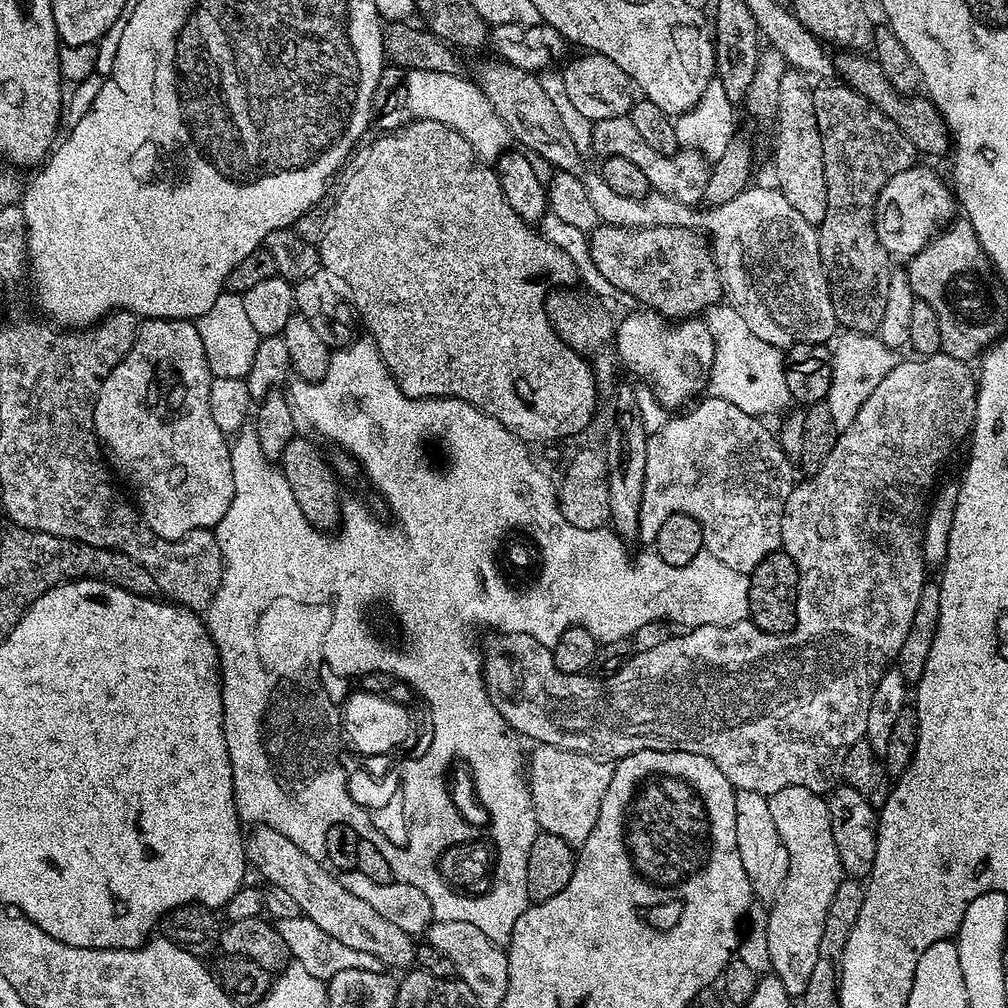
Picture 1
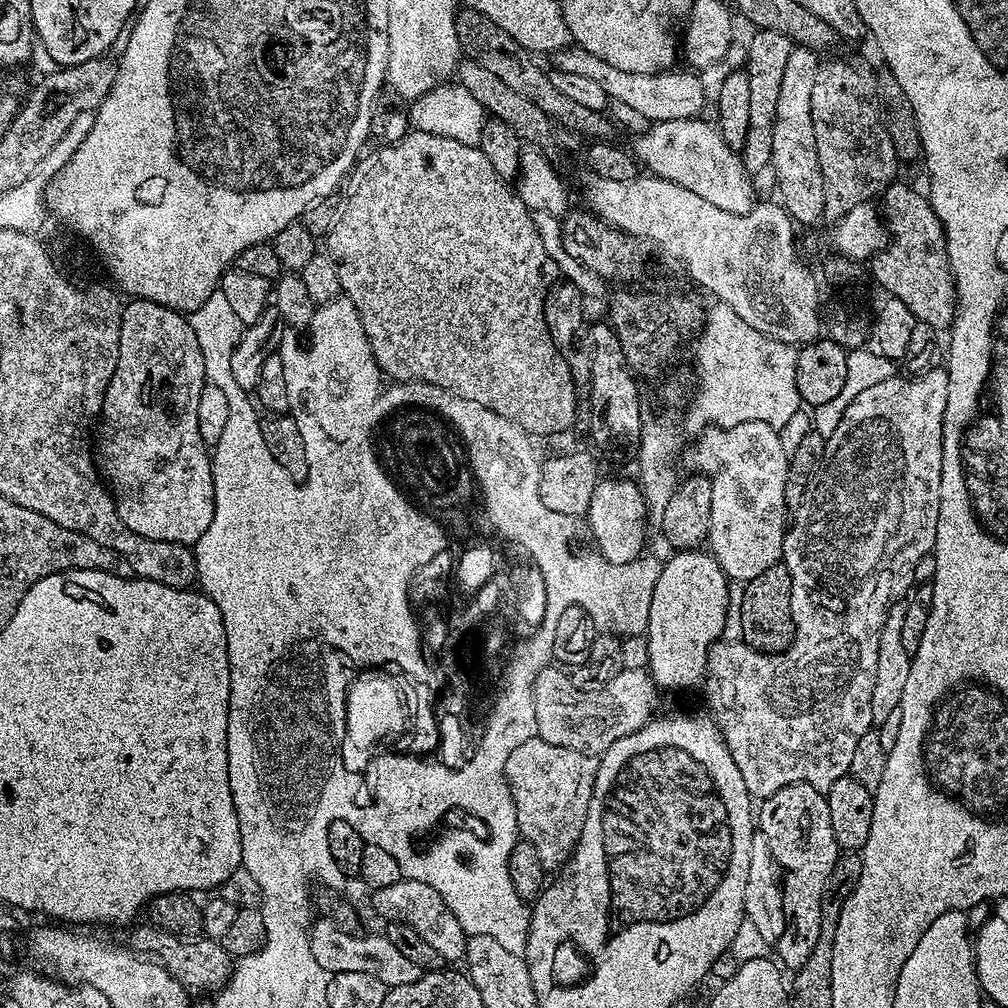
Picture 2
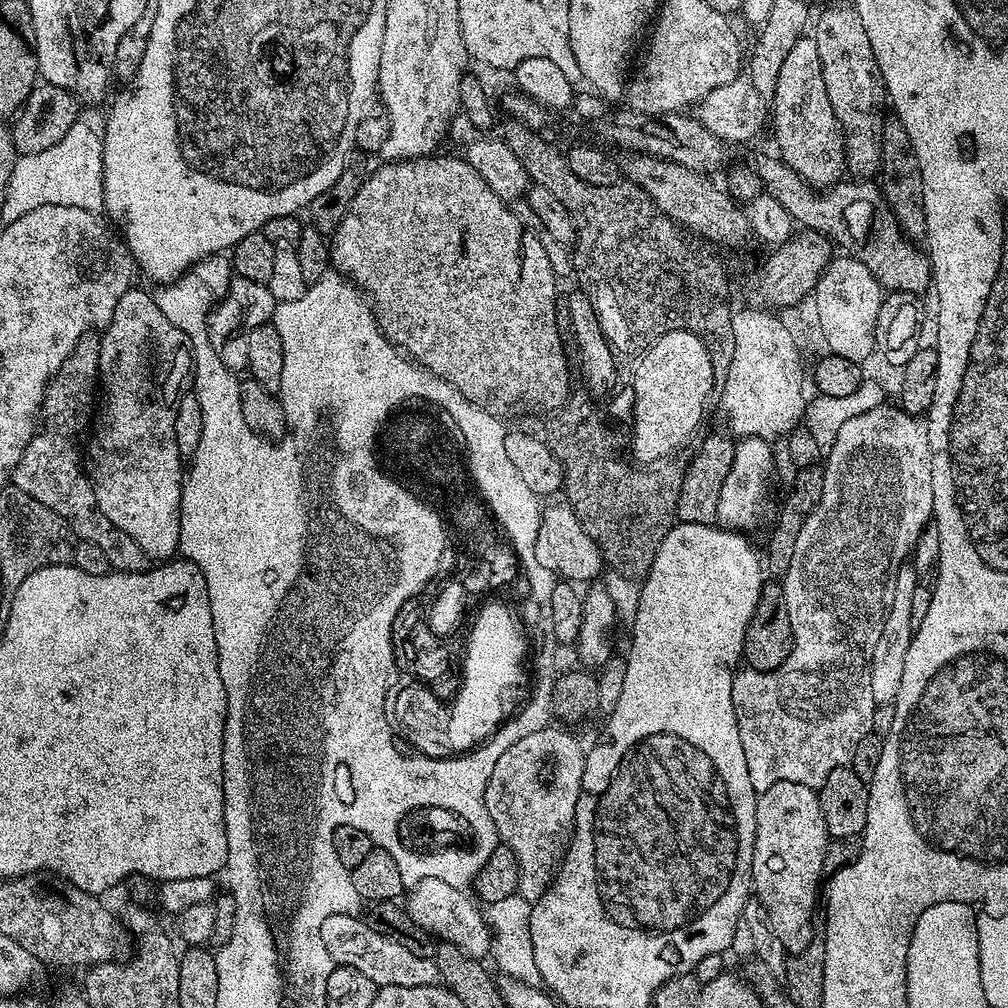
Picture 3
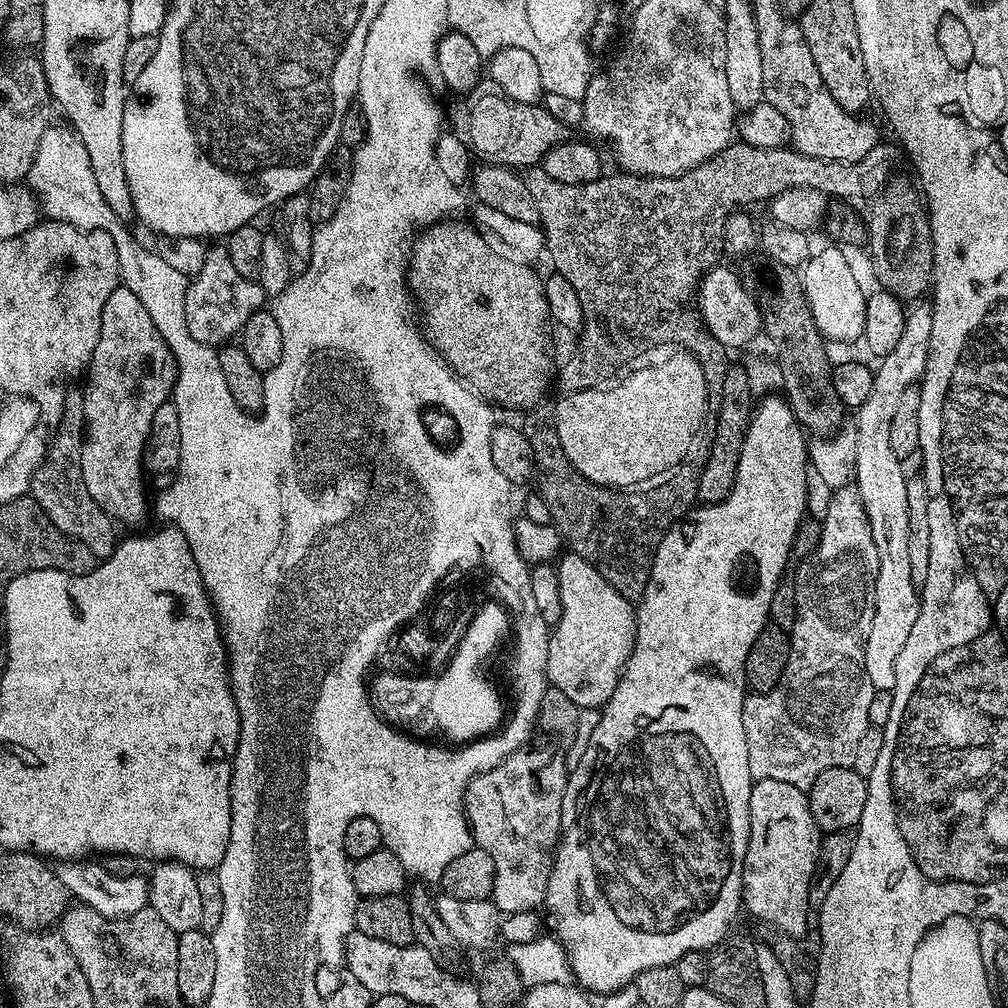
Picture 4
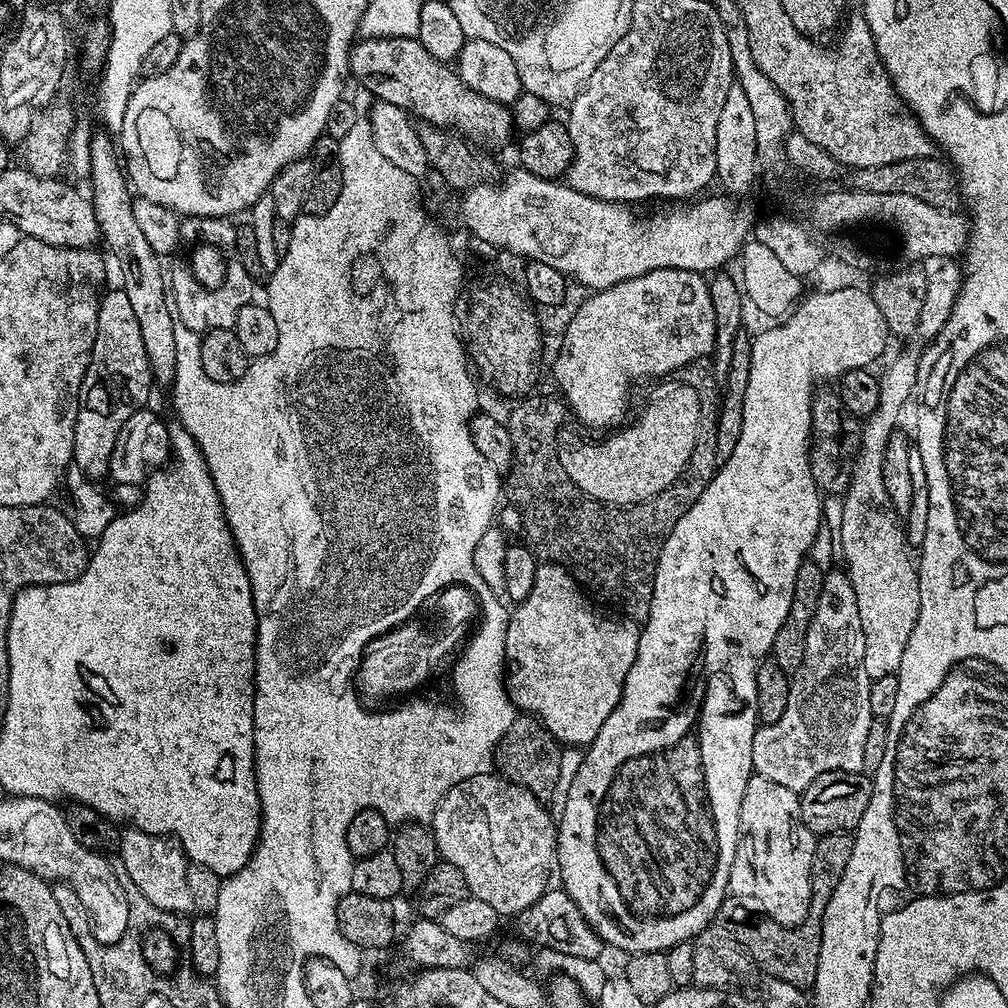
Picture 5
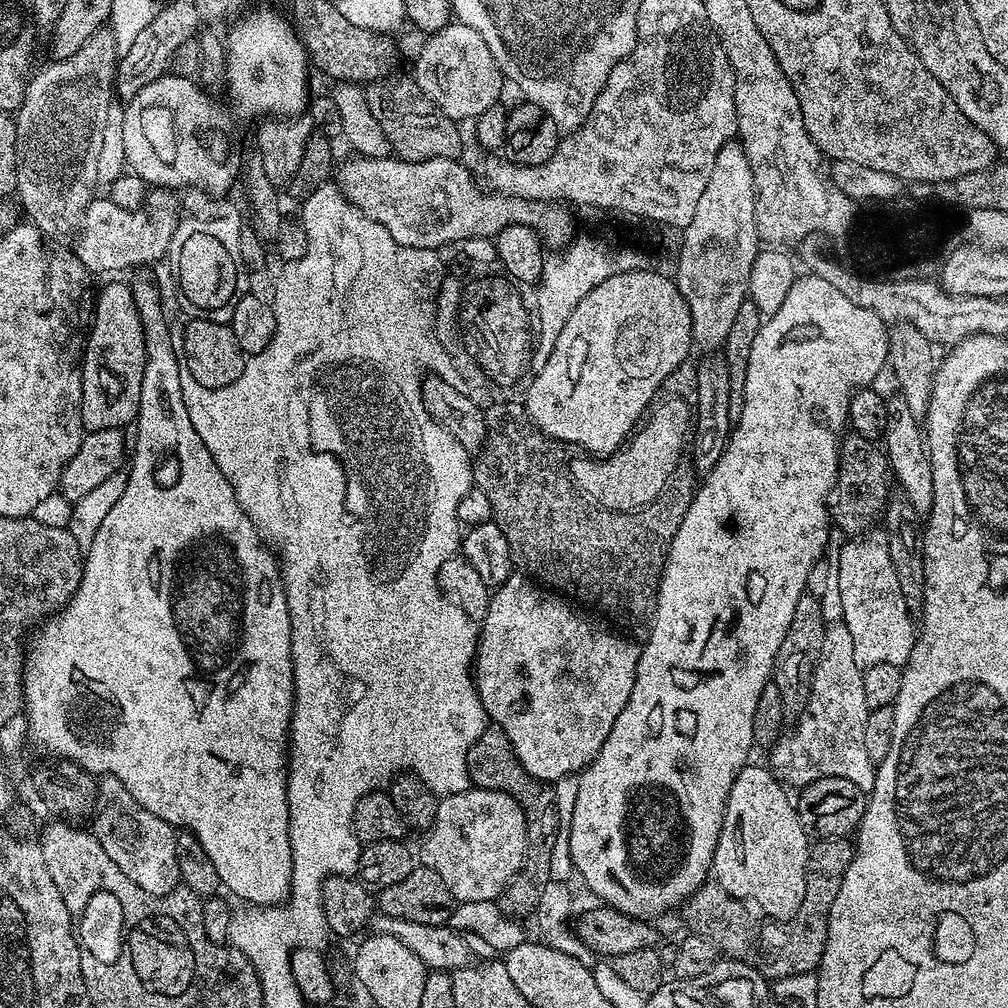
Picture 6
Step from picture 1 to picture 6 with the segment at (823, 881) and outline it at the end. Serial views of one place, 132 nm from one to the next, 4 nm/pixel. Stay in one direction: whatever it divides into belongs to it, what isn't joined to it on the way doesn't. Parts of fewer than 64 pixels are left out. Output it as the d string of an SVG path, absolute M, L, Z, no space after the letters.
M749 762L744 765L744 769L738 774L738 778L734 778L734 782L730 786L730 794L726 802L726 810L724 811L724 821L722 822L722 830L718 838L718 846L714 850L714 858L712 859L711 875L714 877L715 883L722 886L722 890L726 890L726 894L731 896L744 896L744 900L749 900L751 904L760 904L763 912L772 912L772 916L779 918L788 918L790 914L798 915L798 906L802 906L802 898L806 894L806 886L804 884L804 863L808 860L808 850L810 847L809 833L805 832L800 815L796 813L796 806L793 797L788 797L785 785L777 780L771 767L755 762Z

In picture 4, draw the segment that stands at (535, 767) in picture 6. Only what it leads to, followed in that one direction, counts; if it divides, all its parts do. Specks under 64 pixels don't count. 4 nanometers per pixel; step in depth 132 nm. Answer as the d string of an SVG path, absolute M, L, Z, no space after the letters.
M565 551L555 561L562 618L551 629L546 670L548 682L581 710L600 710L608 703L636 641L636 610L586 558Z

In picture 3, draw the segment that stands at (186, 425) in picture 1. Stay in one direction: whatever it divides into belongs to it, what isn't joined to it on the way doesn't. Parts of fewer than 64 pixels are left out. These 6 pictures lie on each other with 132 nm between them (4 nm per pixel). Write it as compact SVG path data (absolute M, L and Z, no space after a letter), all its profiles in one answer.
M133 286L118 298L118 306L114 306L114 314L100 336L100 376L102 392L104 388L108 395L108 424L101 426L89 448L87 445L86 471L98 510L102 510L118 530L130 534L130 538L134 538L134 542L138 542L145 554L156 562L175 557L180 546L182 453L176 440L176 410L182 396L180 387L187 376L189 379L193 364L188 337L166 318L166 314L162 314L151 291L143 292L139 286Z

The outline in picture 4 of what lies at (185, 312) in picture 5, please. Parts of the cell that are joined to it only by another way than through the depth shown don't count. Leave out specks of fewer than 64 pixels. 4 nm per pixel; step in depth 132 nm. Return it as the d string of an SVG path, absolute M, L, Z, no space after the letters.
M209 247L204 254L204 261L196 276L191 277L188 293L184 299L186 326L198 342L213 346L223 346L233 338L239 337L244 323L250 314L265 307L266 293L255 280L242 278L238 269L230 263L227 247Z

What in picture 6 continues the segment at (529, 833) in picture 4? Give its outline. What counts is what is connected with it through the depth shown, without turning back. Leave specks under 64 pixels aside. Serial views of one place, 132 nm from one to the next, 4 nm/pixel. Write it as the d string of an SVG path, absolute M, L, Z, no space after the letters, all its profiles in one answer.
M469 786L466 791L458 794L445 796L437 803L436 817L425 836L428 837L421 842L420 852L418 848L419 863L434 870L434 874L438 874L442 882L446 882L450 894L461 904L499 901L504 887L520 873L520 867L524 865L524 852L528 849L528 827L518 802L510 798L510 794L475 786Z

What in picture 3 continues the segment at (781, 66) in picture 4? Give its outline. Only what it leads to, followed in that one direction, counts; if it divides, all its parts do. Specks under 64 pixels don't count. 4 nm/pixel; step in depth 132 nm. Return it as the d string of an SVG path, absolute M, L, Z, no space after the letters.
M805 38L794 42L790 54L786 54L782 68L778 70L776 89L770 101L770 126L771 122L773 130L776 131L777 150L775 151L779 159L783 160L786 166L790 166L790 170L797 172L805 183L817 190L841 183L843 176L840 175L845 175L846 172L844 137L834 118L830 100L826 98L826 86L822 82L822 62L818 58L815 39Z

